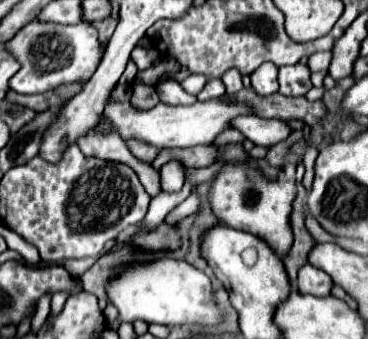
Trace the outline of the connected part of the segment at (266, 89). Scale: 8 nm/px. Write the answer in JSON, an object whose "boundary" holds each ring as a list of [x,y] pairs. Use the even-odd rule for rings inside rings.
{"boundary":[[[263,63],[251,73],[251,87],[257,91],[257,95],[277,93],[277,71],[279,67],[273,67],[273,63]]]}

